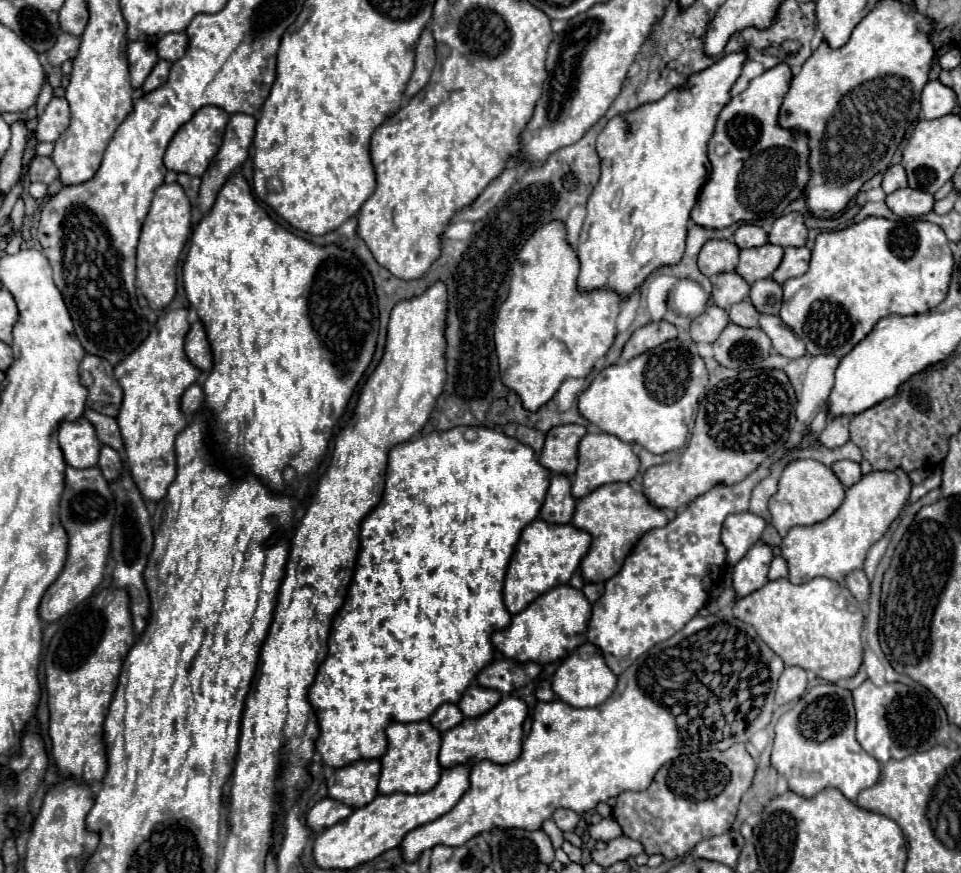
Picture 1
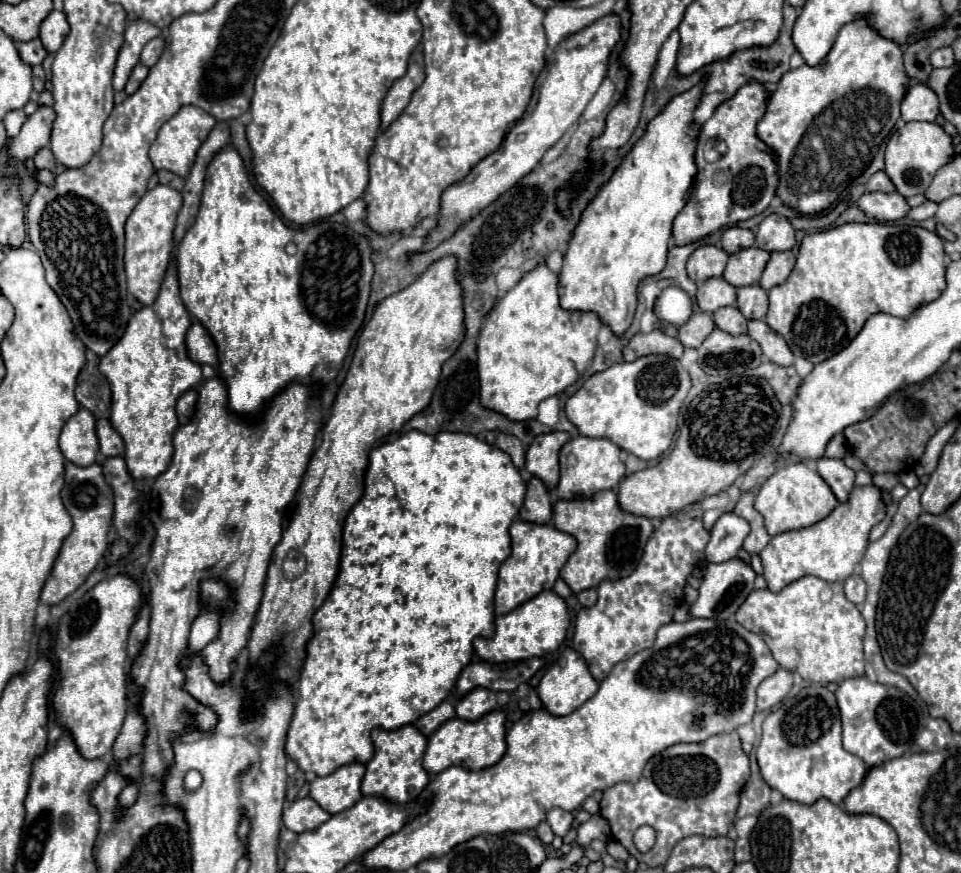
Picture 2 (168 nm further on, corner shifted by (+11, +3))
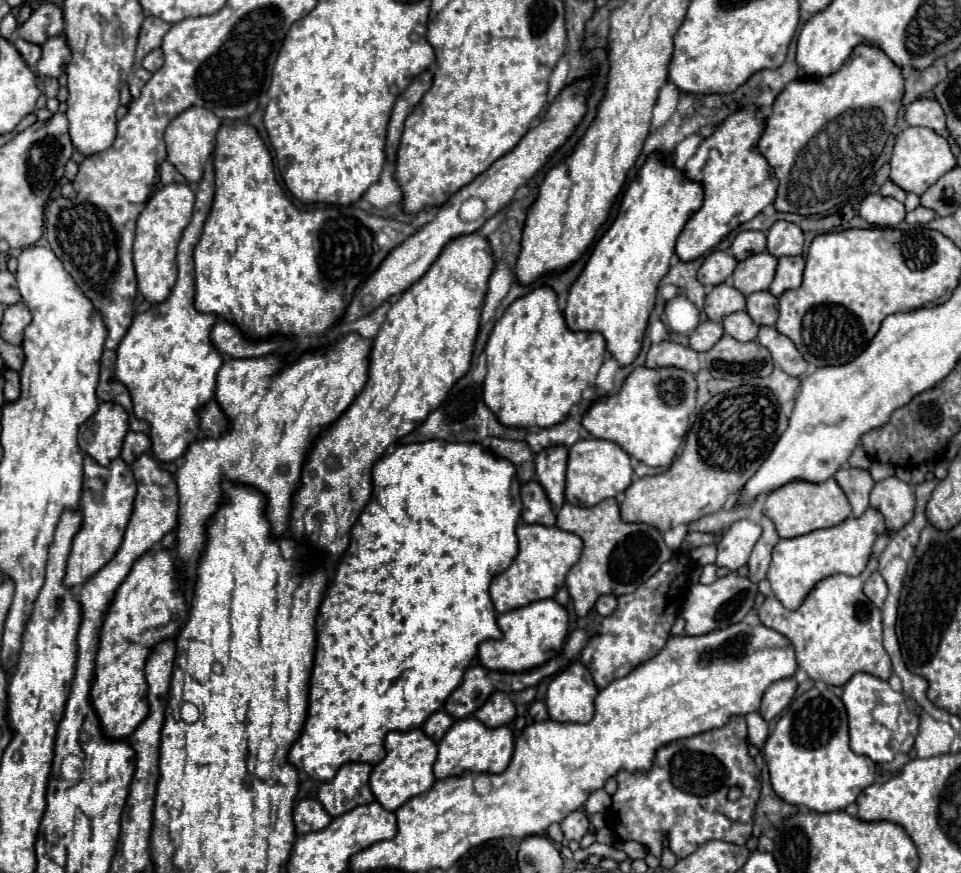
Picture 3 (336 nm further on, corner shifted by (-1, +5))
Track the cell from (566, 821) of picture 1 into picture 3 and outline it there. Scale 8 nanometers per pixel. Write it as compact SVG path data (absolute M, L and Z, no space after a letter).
M573 811L571 815L567 815L561 821L561 829L565 833L565 839L579 841L589 831L589 819L587 819L587 815L583 811Z

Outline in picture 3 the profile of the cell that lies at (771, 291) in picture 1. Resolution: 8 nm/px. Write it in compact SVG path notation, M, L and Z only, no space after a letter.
M759 291L747 297L747 309L749 317L757 323L757 325L769 325L773 327L779 315L779 305L777 305L777 297L773 297L769 291Z

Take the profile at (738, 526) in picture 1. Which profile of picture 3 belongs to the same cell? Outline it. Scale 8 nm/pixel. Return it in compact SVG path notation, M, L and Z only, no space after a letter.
M741 519L731 525L731 529L721 537L717 549L717 567L727 567L729 571L737 571L749 561L751 549L759 541L763 529L757 523Z

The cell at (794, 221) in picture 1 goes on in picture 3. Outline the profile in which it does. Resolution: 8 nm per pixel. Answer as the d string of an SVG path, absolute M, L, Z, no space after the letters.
M777 221L767 231L767 251L773 257L793 257L803 253L803 231L787 221Z

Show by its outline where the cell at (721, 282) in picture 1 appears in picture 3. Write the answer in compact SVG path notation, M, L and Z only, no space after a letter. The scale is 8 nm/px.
M731 283L715 285L705 297L705 313L711 321L723 321L727 315L745 309L745 295Z

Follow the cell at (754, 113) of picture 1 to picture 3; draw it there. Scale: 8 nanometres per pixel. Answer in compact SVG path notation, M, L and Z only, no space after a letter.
M745 107L727 117L707 139L703 139L695 155L687 161L685 177L703 185L703 207L687 221L677 239L675 255L681 261L693 261L693 257L701 257L725 235L773 203L777 179L773 177L765 157L757 151L757 141L763 129L765 121L761 111L757 107Z

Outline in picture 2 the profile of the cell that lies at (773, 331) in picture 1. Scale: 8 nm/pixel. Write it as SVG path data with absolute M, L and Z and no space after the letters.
M751 319L749 321L749 335L761 345L763 355L777 363L777 365L793 365L793 353L789 351L785 339L781 339L781 335L777 335L765 321L759 319Z

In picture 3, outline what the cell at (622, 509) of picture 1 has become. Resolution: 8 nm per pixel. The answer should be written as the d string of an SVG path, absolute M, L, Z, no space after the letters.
M605 499L595 507L575 507L565 503L557 511L557 527L583 539L581 557L565 579L565 587L573 599L577 617L585 617L595 607L599 595L621 597L625 593L633 593L633 589L643 585L673 555L655 527L621 521L615 499Z

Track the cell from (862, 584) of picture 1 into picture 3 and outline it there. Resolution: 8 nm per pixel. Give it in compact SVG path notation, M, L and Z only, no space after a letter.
M873 573L867 581L865 581L865 595L877 605L881 607L885 597L887 597L887 585L885 585L885 579L879 575L879 573Z

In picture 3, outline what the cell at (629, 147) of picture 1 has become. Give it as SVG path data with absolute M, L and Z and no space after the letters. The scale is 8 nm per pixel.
M651 155L649 161L641 167L637 179L631 181L631 185L627 187L623 199L621 199L619 215L615 217L613 225L597 241L585 269L581 271L579 279L573 283L573 287L569 289L567 307L563 313L567 327L571 331L601 333L605 337L607 351L619 363L619 367L631 365L635 361L635 357L639 355L647 319L655 305L659 281L667 275L669 261L675 253L675 241L677 241L679 233L683 231L685 223L689 221L689 217L693 217L693 213L697 213L701 203L703 203L703 189L699 183L689 181L683 171L675 169L671 163L667 163L659 155Z

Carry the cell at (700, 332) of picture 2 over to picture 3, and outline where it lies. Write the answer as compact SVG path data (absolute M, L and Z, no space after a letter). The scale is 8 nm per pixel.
M705 321L691 333L689 347L703 353L703 351L709 351L721 337L723 337L723 327L715 321Z

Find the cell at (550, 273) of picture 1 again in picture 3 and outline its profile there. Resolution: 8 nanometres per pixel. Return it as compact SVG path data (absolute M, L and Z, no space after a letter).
M549 287L533 289L507 307L495 323L485 345L487 375L483 383L483 401L505 427L553 427L561 423L569 409L579 403L581 393L595 385L595 377L605 359L605 339L601 333L573 333L567 329L563 313L557 307L557 295Z

